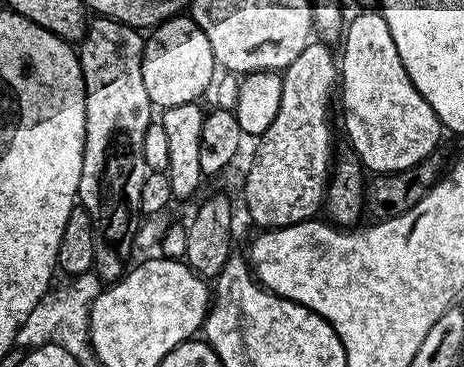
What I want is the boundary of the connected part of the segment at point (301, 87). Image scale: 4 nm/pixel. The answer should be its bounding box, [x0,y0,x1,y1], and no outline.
[245,41,339,229]

